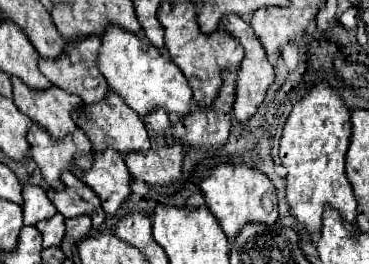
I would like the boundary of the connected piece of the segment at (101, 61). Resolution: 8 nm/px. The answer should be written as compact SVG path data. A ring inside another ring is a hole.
M109 25L101 37L101 51L97 57L97 67L101 75L107 79L109 89L125 99L125 103L145 117L155 107L163 107L167 113L175 113L175 117L183 117L191 111L191 87L181 73L181 69L149 43L149 39L139 33L131 33L123 27Z

